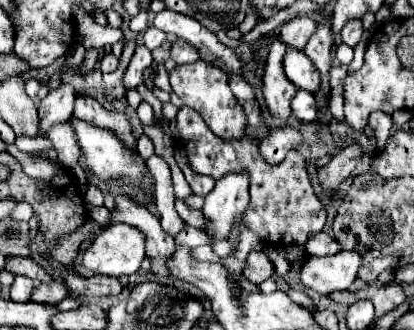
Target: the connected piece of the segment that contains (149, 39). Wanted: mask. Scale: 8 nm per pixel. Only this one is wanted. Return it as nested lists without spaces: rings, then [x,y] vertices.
[[[151,26],[151,28],[147,28],[145,30],[145,34],[143,34],[143,40],[145,40],[145,46],[149,48],[149,50],[153,50],[153,48],[159,48],[163,42],[165,42],[165,34],[161,34],[161,30],[157,30],[155,26]]]

